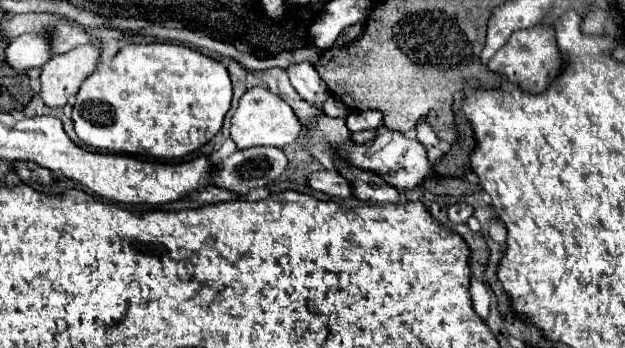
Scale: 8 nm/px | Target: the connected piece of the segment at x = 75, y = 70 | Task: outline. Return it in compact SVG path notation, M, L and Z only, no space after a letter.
M78 45L76 49L52 57L42 67L40 97L48 107L64 107L80 89L80 83L96 69L102 49L98 45Z

